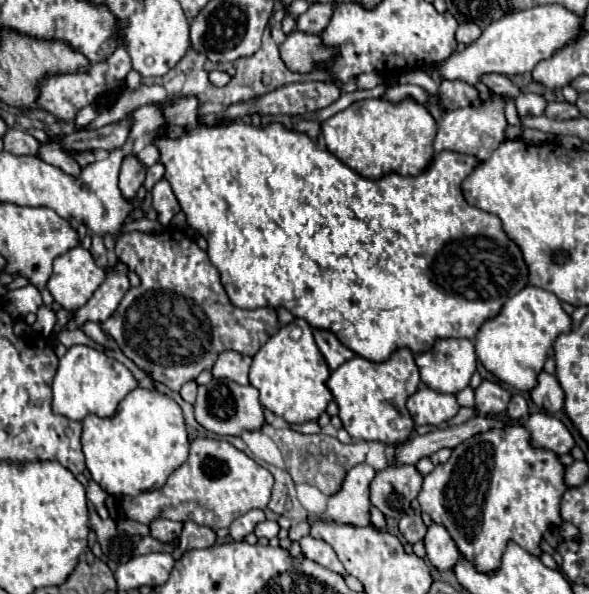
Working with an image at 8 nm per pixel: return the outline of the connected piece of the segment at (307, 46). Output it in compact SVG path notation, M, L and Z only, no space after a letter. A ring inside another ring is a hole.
M292 31L288 39L280 45L280 57L290 71L308 73L314 71L316 63L326 63L334 55L332 49L322 47L320 35L308 35L302 31Z

